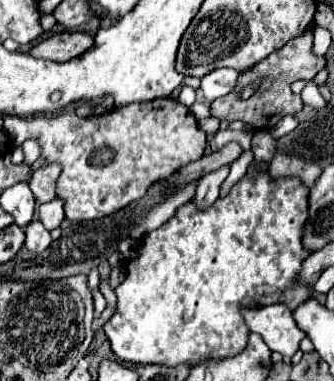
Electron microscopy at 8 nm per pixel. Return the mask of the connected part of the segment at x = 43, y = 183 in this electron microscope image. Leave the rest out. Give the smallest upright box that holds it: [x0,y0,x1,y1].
[30,162,62,204]

